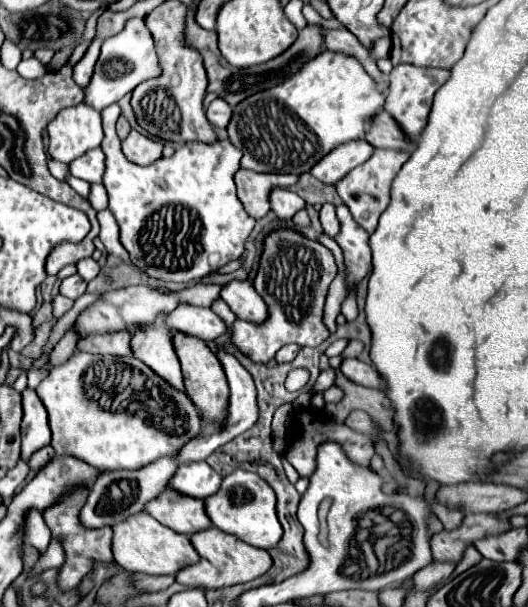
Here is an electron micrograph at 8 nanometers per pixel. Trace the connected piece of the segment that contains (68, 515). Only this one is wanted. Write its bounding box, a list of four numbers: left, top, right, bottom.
[43,485,113,591]

